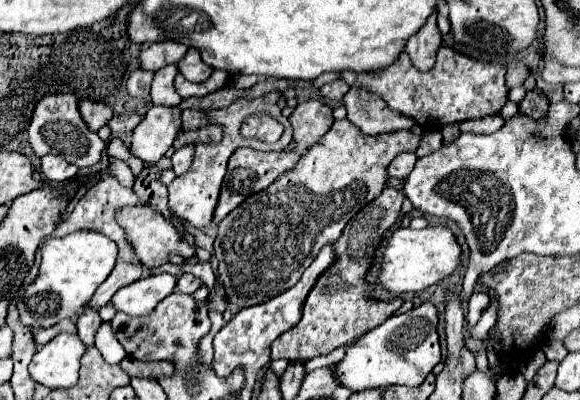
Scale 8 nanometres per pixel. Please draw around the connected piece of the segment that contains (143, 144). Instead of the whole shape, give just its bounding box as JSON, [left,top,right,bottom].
[130,106,182,164]

